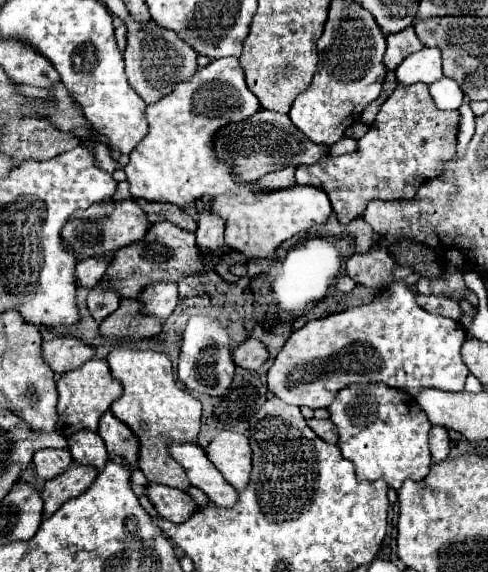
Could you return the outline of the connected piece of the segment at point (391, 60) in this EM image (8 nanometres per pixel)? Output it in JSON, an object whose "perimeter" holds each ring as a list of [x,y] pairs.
{"perimeter":[[[407,27],[401,33],[389,35],[387,37],[387,51],[385,51],[385,57],[383,57],[385,69],[387,71],[395,71],[407,55],[411,55],[413,51],[419,51],[423,47],[425,45],[417,39],[413,27]]]}

